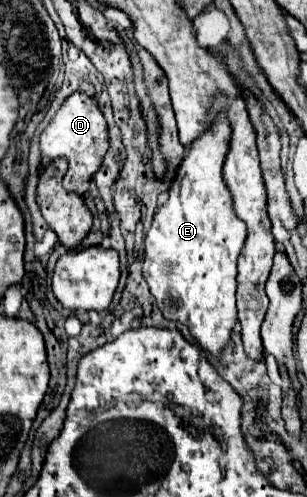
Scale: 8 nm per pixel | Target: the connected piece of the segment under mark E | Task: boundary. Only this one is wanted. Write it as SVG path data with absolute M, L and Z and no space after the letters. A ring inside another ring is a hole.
M222 116L214 120L214 126L202 134L202 138L194 140L168 190L168 202L154 214L152 226L146 234L142 268L144 280L148 282L164 318L186 324L192 338L216 358L222 356L226 342L230 342L232 326L236 322L236 260L246 240L246 224L234 216L230 192L222 180L222 164L226 158L228 140L230 124Z

